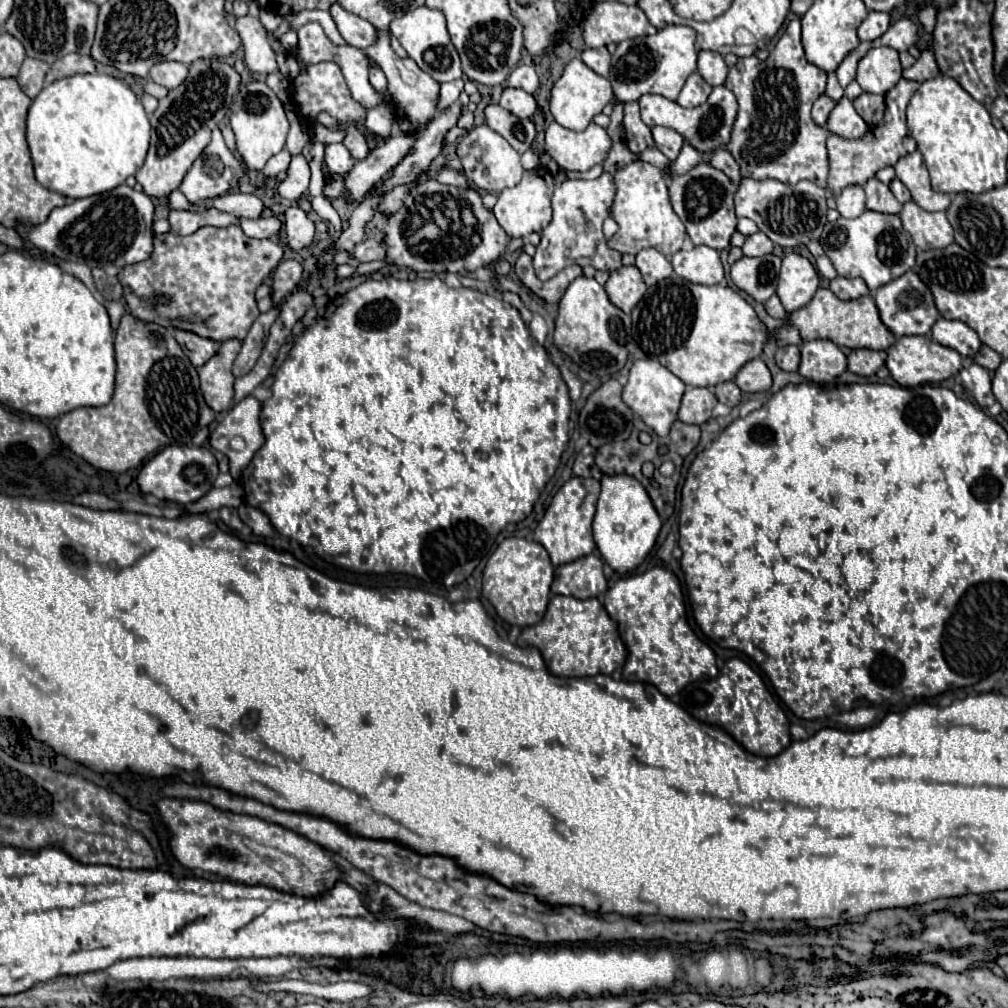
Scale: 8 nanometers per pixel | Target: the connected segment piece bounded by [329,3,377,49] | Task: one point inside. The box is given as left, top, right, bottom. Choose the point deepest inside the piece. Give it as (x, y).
(356, 31)

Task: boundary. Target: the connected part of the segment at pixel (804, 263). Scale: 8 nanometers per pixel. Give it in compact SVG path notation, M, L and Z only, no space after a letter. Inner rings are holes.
M789 253L783 257L783 267L779 275L777 295L787 313L805 307L819 287L819 275L813 263L799 253Z

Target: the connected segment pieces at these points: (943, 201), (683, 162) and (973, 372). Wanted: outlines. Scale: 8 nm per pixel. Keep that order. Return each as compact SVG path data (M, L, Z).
M919 151L899 159L895 165L897 179L911 191L913 201L925 211L945 211L951 205L951 197L947 193L935 193L929 183L929 171L923 163Z
M685 143L685 145L683 145L683 151L679 153L679 157L667 165L667 173L669 173L671 177L683 175L683 173L687 173L695 163L699 163L699 159L701 159L699 151L695 151L689 143Z
M969 363L959 371L961 385L975 397L979 407L991 407L995 403L993 391L991 391L991 375L987 369L979 367L977 363Z

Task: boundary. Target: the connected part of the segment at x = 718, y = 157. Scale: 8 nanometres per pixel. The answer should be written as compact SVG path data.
M715 151L715 155L711 155L709 161L713 167L719 167L731 181L741 183L743 175L741 175L741 167L737 165L737 161L733 159L733 155L729 151Z

